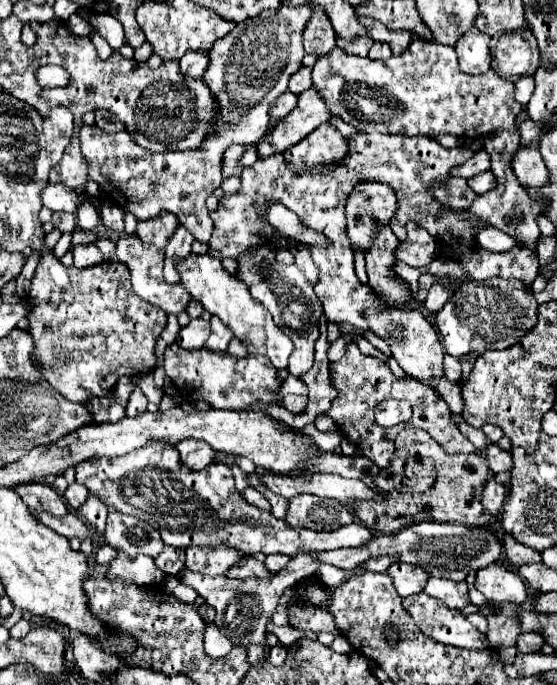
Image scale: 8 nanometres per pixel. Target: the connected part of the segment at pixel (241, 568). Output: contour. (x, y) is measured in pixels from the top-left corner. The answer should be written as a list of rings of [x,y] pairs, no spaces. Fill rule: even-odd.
[[[247,557],[239,563],[235,563],[229,571],[227,577],[235,577],[235,579],[271,579],[275,573],[271,573],[261,561]]]

